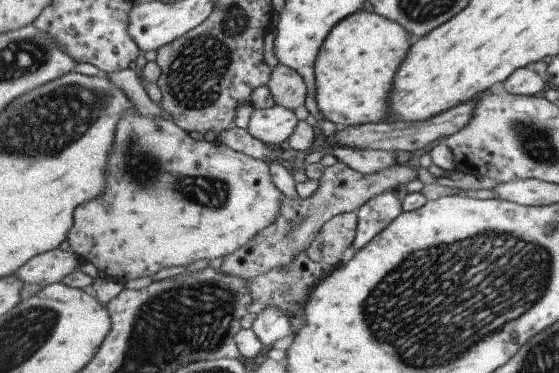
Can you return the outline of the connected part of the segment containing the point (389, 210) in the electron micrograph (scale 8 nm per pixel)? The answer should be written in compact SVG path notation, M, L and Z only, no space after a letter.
M395 190L379 194L359 208L358 235L353 244L355 253L375 240L378 234L404 212L403 204L397 198Z

